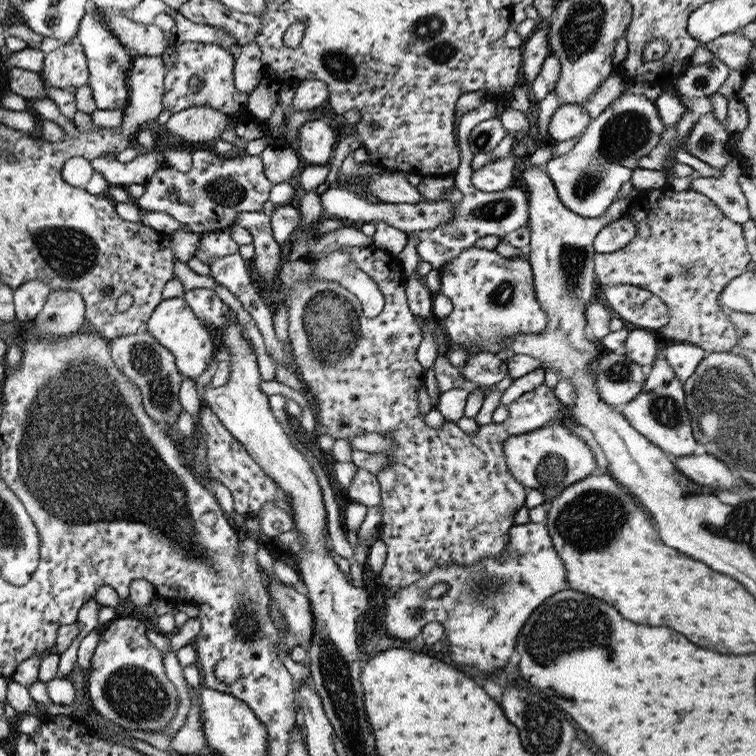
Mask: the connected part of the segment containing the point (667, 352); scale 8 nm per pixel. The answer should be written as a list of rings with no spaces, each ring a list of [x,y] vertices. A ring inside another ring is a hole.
[[[666,343],[661,345],[660,351],[675,376],[682,383],[691,376],[699,361],[708,353],[688,343]]]

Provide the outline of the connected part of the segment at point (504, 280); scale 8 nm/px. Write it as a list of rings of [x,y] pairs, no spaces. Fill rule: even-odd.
[[[469,248],[462,250],[453,260],[437,269],[438,293],[451,301],[451,312],[441,318],[449,342],[467,350],[489,354],[505,351],[500,345],[511,336],[538,333],[545,328],[547,318],[539,308],[533,290],[533,274],[525,256],[503,258],[495,250]]]

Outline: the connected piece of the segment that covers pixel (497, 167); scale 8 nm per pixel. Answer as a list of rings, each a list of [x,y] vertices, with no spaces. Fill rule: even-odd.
[[[515,142],[511,154],[499,160],[491,160],[471,173],[471,184],[480,192],[498,192],[511,187],[513,182],[513,169],[516,158],[526,157],[526,147],[522,142]]]

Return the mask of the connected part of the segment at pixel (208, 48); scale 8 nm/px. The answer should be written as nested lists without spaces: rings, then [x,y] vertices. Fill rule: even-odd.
[[[187,41],[175,43],[175,45],[167,47],[172,47],[174,59],[171,59],[172,67],[166,70],[164,74],[163,95],[160,101],[162,110],[167,110],[170,115],[173,115],[177,112],[181,112],[181,110],[185,110],[185,108],[191,108],[191,106],[209,106],[209,108],[213,108],[213,110],[217,110],[221,112],[221,114],[232,117],[233,119],[249,120],[249,118],[251,118],[252,114],[246,109],[248,94],[238,92],[234,86],[232,78],[234,58],[229,52],[226,52],[215,41],[211,43]],[[189,78],[197,78],[199,80],[200,88],[198,91],[193,93],[186,91],[188,87],[185,87],[185,84],[188,82]]]

